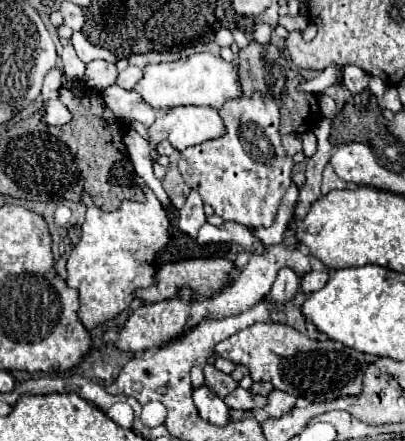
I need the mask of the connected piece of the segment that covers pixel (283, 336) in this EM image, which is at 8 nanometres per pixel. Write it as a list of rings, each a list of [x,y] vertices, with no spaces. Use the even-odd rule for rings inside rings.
[[[255,323],[243,331],[227,337],[225,341],[217,343],[213,347],[213,355],[229,359],[235,365],[247,367],[253,381],[269,381],[269,383],[273,383],[275,389],[287,391],[295,397],[305,397],[307,401],[331,401],[331,399],[345,397],[345,395],[359,395],[361,383],[363,383],[363,367],[367,367],[363,353],[359,353],[351,347],[345,347],[339,341],[309,339],[307,335],[299,333],[293,327],[287,327],[283,323]]]

